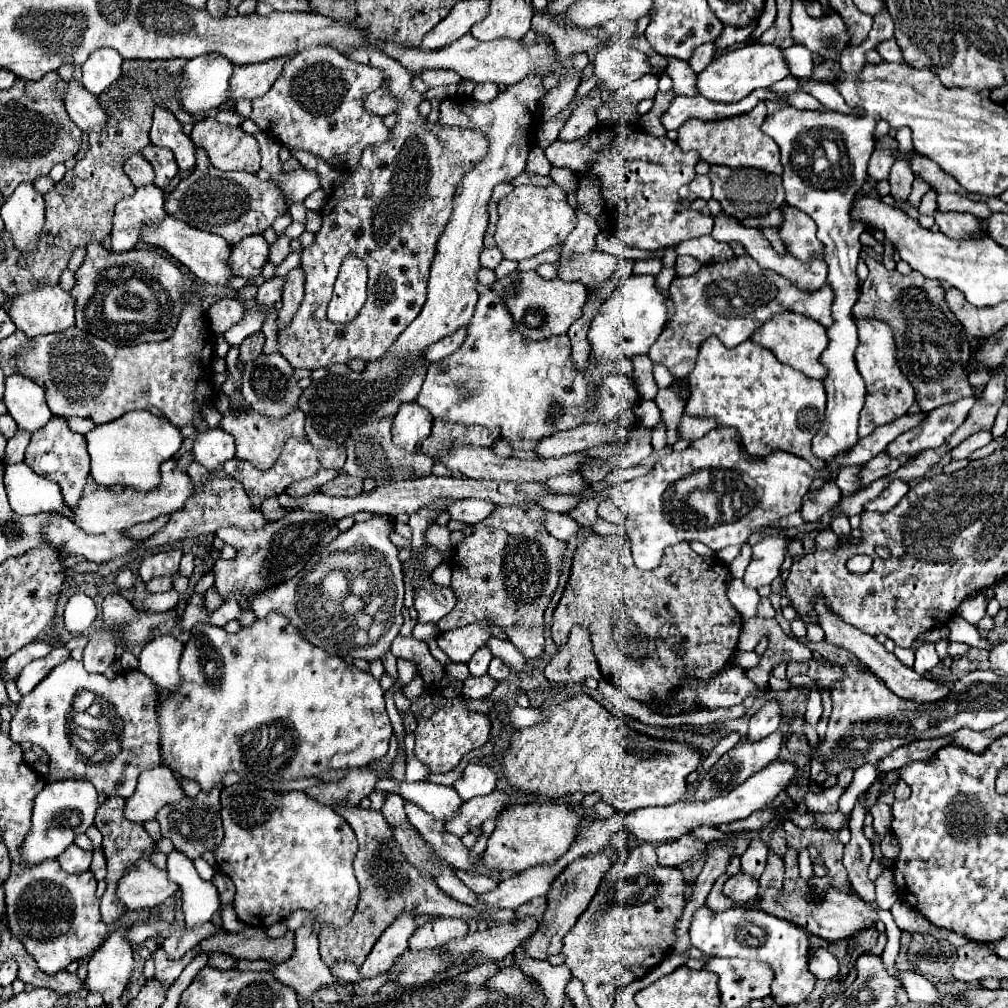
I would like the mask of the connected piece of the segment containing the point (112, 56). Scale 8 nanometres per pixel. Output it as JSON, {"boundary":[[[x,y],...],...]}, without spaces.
{"boundary":[[[97,49],[83,63],[83,87],[93,95],[103,93],[121,77],[121,63],[123,57],[115,49]]]}

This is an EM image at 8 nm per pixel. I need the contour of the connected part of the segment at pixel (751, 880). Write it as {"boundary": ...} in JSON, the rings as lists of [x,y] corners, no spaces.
{"boundary":[[[739,871],[737,875],[729,877],[725,881],[725,887],[723,887],[723,893],[739,903],[739,905],[747,905],[747,903],[753,903],[757,897],[759,897],[759,879],[753,877],[751,873],[745,873],[745,871]]]}

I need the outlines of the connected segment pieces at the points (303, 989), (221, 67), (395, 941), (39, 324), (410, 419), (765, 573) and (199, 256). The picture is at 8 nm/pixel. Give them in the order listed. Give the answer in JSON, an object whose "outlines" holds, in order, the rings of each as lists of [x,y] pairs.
{"outlines":[[[[299,927],[295,931],[293,955],[287,961],[275,965],[271,973],[281,983],[295,987],[295,991],[307,1001],[321,985],[339,983],[339,979],[335,979],[335,975],[329,973],[329,967],[321,961],[317,951],[317,935],[309,927]]],[[[201,55],[187,61],[179,87],[183,109],[191,115],[201,115],[225,103],[231,71],[233,63],[225,57]]],[[[401,915],[391,927],[385,929],[385,933],[375,943],[365,963],[361,965],[361,975],[365,979],[371,979],[389,971],[395,959],[401,957],[403,951],[407,949],[407,939],[413,935],[413,931],[415,931],[415,917]]],[[[45,285],[45,287],[33,289],[29,293],[17,295],[13,299],[13,303],[9,305],[7,313],[13,319],[13,323],[17,325],[17,329],[21,329],[27,337],[57,333],[57,331],[65,331],[65,329],[75,325],[75,301],[59,285],[53,285],[53,287]]],[[[415,401],[403,403],[397,415],[393,417],[393,427],[391,427],[393,443],[411,453],[415,451],[417,443],[429,437],[431,427],[433,427],[433,417],[429,415],[429,411],[419,407],[419,403]]],[[[781,533],[765,535],[761,543],[753,547],[753,559],[745,571],[745,585],[759,589],[763,585],[771,585],[771,581],[781,573],[781,563],[785,561],[789,537]]],[[[167,215],[157,227],[147,227],[141,233],[141,241],[153,247],[161,247],[165,249],[169,255],[173,255],[177,261],[181,261],[197,279],[201,279],[207,285],[225,289],[229,285],[229,281],[235,277],[231,275],[231,267],[229,267],[229,255],[231,255],[231,245],[225,243],[223,237],[207,233],[207,231],[199,231],[195,227],[189,227],[187,223]]]]}

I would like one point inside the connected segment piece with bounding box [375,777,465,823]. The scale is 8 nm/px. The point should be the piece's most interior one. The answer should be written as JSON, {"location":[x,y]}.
{"location":[443,802]}

